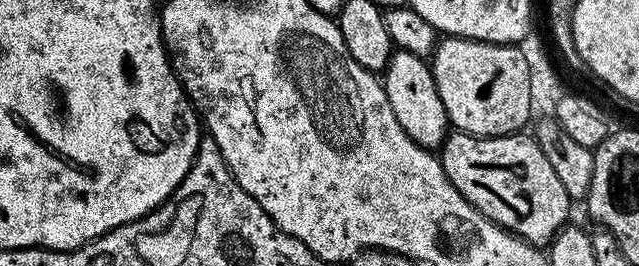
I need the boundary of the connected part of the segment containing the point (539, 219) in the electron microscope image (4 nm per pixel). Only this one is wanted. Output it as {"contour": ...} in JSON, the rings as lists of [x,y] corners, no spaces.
{"contour":[[[463,131],[448,134],[441,148],[441,162],[451,184],[458,189],[486,219],[492,219],[498,227],[524,239],[533,247],[546,248],[555,240],[555,234],[568,226],[573,201],[565,193],[557,173],[541,153],[538,143],[527,133],[498,135],[492,139],[480,139],[478,135],[467,135]]]}

